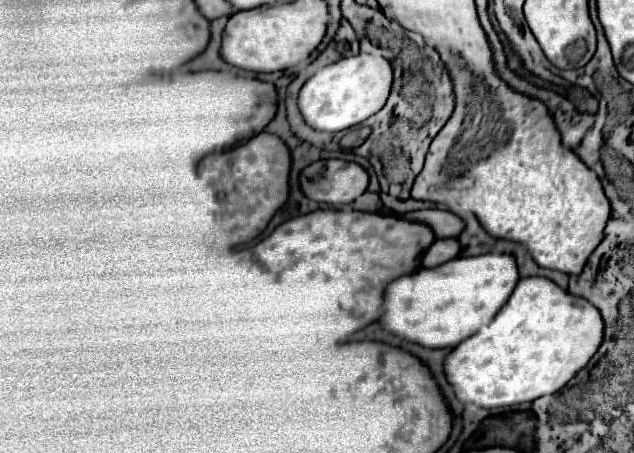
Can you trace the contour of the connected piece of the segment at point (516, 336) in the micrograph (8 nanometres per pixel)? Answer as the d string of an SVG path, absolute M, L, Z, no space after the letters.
M526 277L518 283L512 297L492 319L492 323L462 341L446 357L444 369L448 381L454 385L464 403L474 403L480 407L508 407L560 391L596 355L602 337L604 319L600 311L592 307L592 303L586 299L576 299L576 295L568 293L546 277Z

